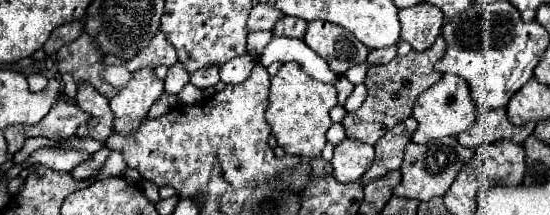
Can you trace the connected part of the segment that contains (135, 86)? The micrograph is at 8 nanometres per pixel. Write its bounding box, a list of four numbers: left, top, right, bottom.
[111,68,163,134]

